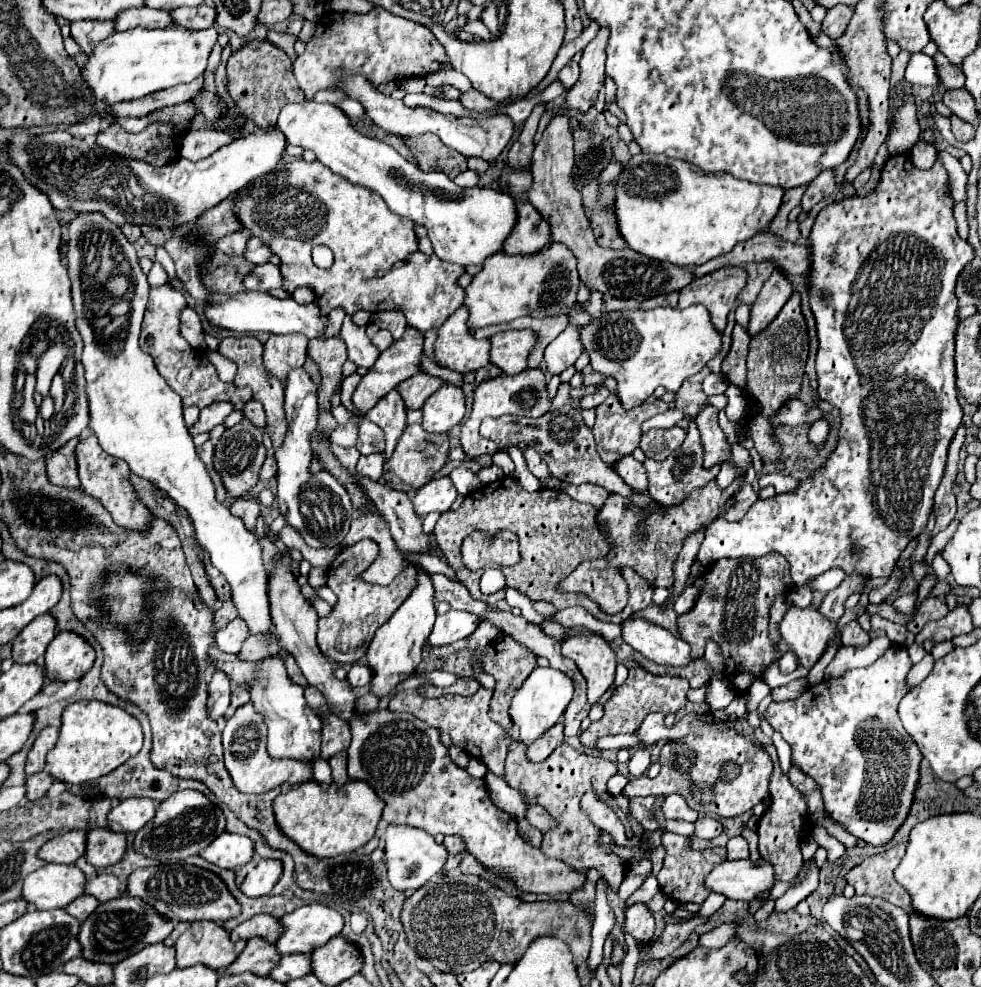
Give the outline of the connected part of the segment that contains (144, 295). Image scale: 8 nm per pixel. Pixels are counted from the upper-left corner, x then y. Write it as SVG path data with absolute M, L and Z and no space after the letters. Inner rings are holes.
M100 212L76 214L76 218L72 218L66 224L66 234L68 234L66 258L68 258L68 276L72 282L76 328L84 340L82 364L86 370L86 396L88 396L88 408L90 408L88 428L96 434L104 452L126 460L130 470L136 476L146 478L156 488L160 488L166 496L170 496L180 508L186 508L190 512L200 546L210 554L212 566L218 568L222 576L228 580L228 584L232 586L232 600L238 608L238 616L248 622L248 628L252 630L252 634L270 632L272 620L270 620L270 604L268 604L268 574L262 564L262 548L258 544L258 538L254 532L246 530L240 518L232 516L230 510L224 508L214 498L214 486L212 486L210 474L202 464L202 460L196 456L196 446L184 424L182 402L178 394L158 374L154 360L148 354L144 354L140 348L140 324L146 310L150 286L146 282L146 274L138 264L138 256L132 242L122 234L120 226L110 222ZM120 262L128 262L130 272L116 274L114 270ZM116 280L122 280L124 284L116 288ZM116 290L122 290L122 316L120 316L120 302L106 304L108 300L116 298L114 294Z

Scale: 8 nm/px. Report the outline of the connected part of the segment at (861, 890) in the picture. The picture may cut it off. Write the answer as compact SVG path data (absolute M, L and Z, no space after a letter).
M898 842L880 854L872 854L864 858L860 864L848 870L846 882L854 886L856 894L878 896L894 906L910 910L912 896L894 878L894 868L902 860L904 852L906 852L906 844Z

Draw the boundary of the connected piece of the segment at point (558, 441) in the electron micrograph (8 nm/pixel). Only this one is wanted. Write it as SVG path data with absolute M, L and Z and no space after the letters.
M562 406L558 410L550 410L540 418L524 418L524 416L500 416L500 418L486 418L480 426L480 436L490 438L500 444L502 450L508 446L516 446L524 442L526 446L534 448L548 464L550 474L558 480L566 480L570 484L598 484L606 488L608 492L618 492L618 494L632 494L632 488L624 484L624 480L614 472L612 466L602 462L602 458L596 452L594 444L594 434L592 430L584 424L582 414L578 408L572 406Z

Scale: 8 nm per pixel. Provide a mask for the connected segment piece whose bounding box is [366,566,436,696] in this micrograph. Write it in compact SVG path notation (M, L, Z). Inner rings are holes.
M418 568L418 584L416 590L410 592L406 602L392 614L392 618L380 626L366 650L366 664L374 670L372 692L376 696L386 696L394 690L398 682L402 682L410 672L414 672L422 660L422 648L432 632L436 620L436 602L434 602L434 586L426 568Z

